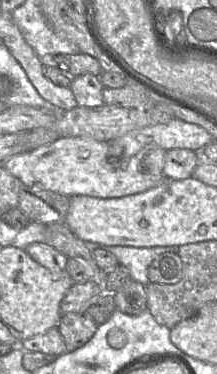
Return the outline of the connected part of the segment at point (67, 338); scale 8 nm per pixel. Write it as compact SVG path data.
M82 313L63 314L57 325L66 352L73 352L85 345L95 334L98 324Z

